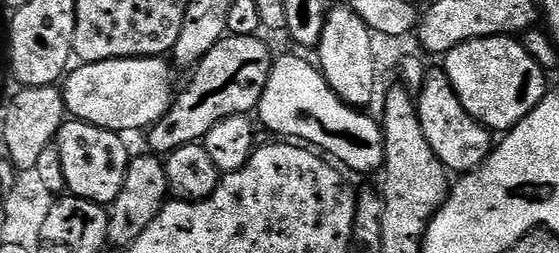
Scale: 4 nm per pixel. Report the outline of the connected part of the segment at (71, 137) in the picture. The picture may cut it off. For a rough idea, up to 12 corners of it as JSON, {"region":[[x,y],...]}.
{"region":[[65,120],[67,192],[105,207],[124,186],[125,138]]}

